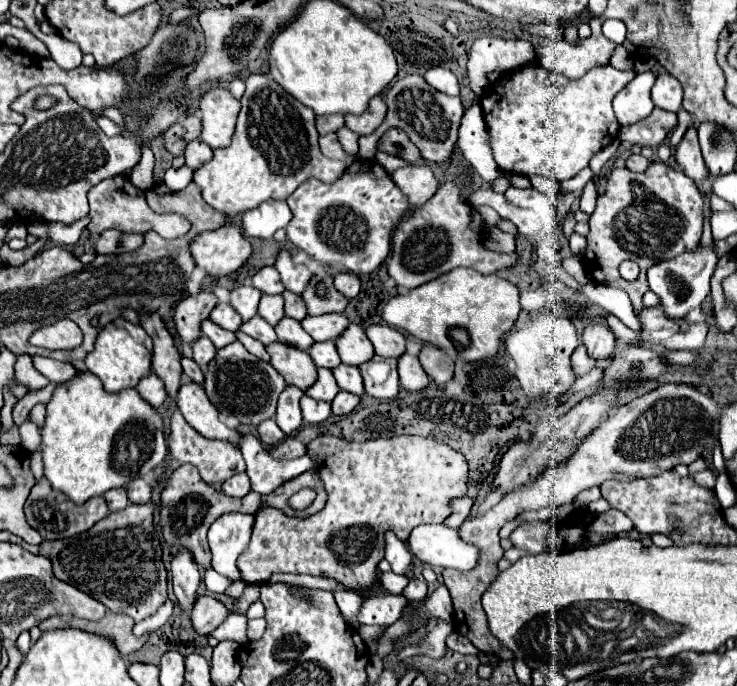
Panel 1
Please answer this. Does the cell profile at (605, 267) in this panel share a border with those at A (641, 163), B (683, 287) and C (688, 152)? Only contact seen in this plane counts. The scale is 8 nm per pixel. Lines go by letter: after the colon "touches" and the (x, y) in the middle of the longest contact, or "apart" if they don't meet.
A: touches (637, 172)
B: touches (666, 259)
C: touches (686, 175)

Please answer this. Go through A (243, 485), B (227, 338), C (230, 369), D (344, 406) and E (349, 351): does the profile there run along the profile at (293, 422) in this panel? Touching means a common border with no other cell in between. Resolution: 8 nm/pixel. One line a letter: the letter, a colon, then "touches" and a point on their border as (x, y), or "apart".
A: apart
B: apart
C: touches (277, 401)
D: apart
E: apart

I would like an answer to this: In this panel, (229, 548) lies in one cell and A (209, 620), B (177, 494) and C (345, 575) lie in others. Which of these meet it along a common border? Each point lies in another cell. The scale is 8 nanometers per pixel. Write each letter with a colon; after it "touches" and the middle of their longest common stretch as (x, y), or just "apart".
A: apart
B: touches (215, 521)
C: touches (244, 549)

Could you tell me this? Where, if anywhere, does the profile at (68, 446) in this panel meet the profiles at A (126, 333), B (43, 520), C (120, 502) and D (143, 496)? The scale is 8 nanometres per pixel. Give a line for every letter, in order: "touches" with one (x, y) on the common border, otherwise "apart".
A: touches (120, 389)
B: touches (68, 495)
C: touches (114, 487)
D: touches (134, 479)

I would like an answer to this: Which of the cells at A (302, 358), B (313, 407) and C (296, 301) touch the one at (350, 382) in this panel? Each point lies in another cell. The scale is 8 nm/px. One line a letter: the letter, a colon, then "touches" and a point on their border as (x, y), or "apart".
A: apart
B: apart
C: apart

